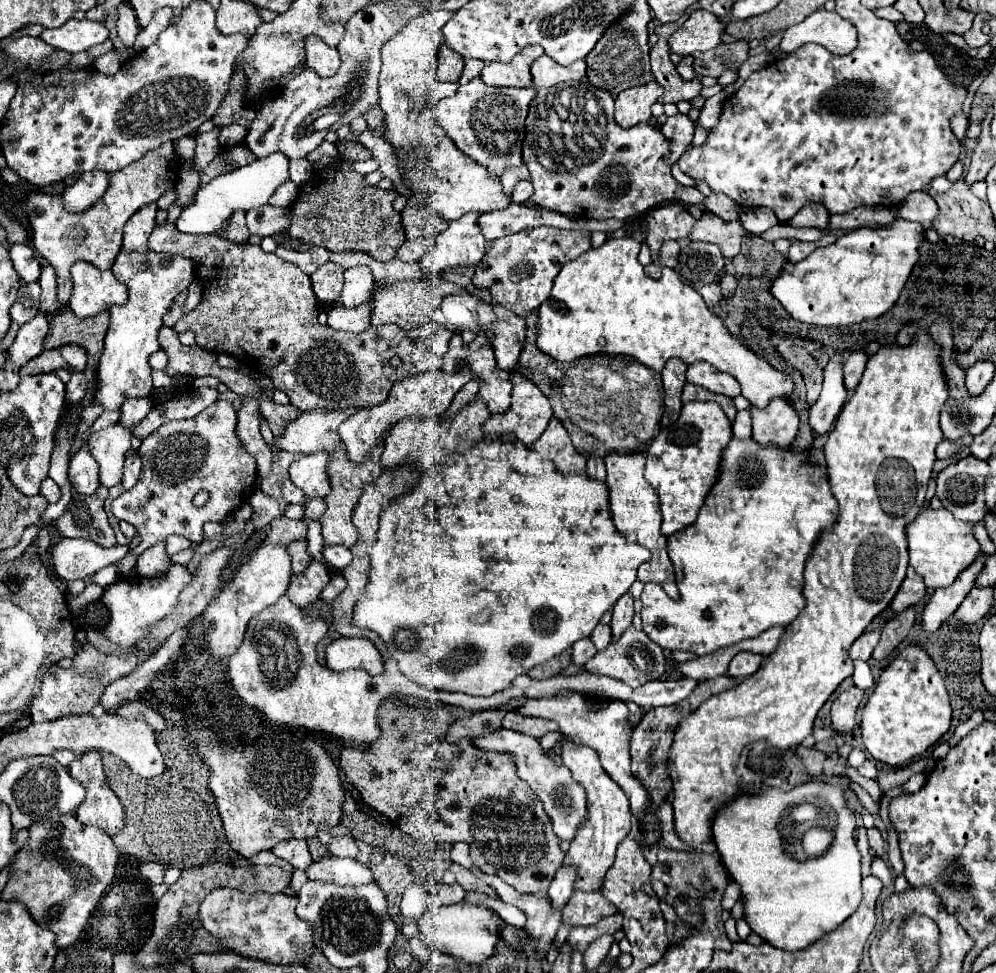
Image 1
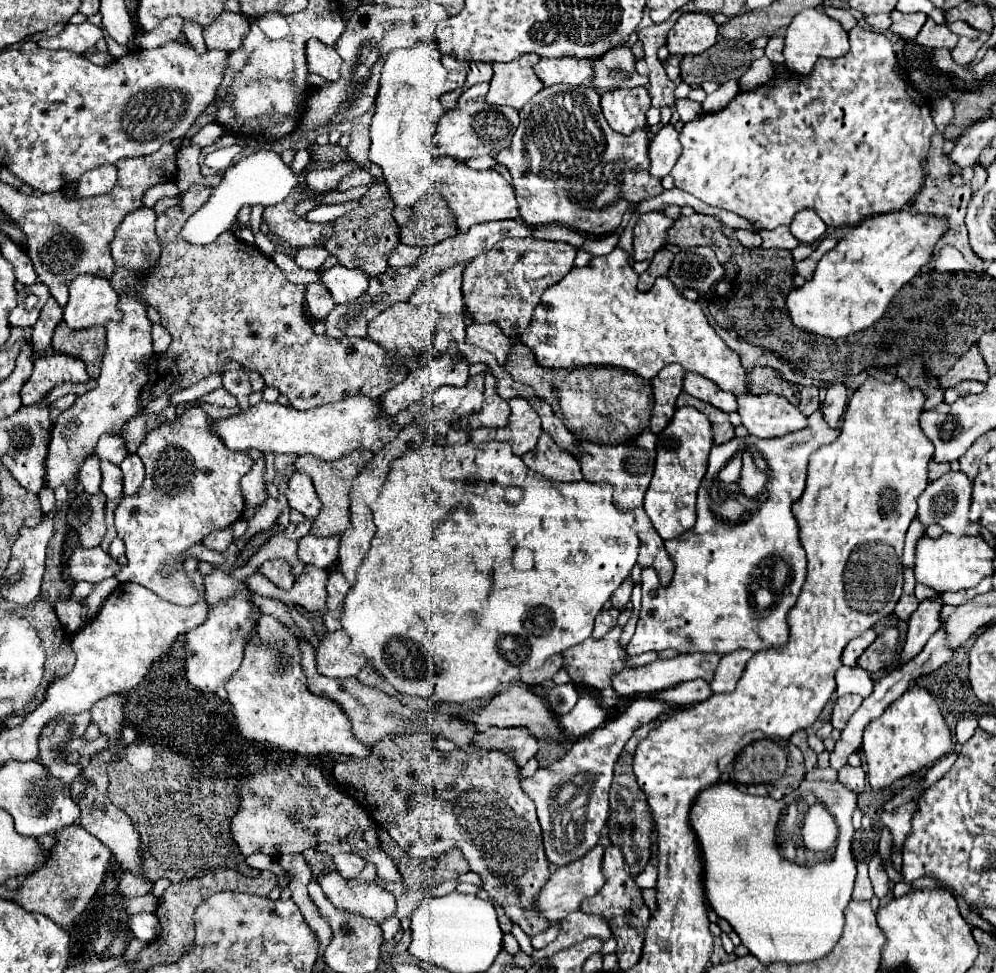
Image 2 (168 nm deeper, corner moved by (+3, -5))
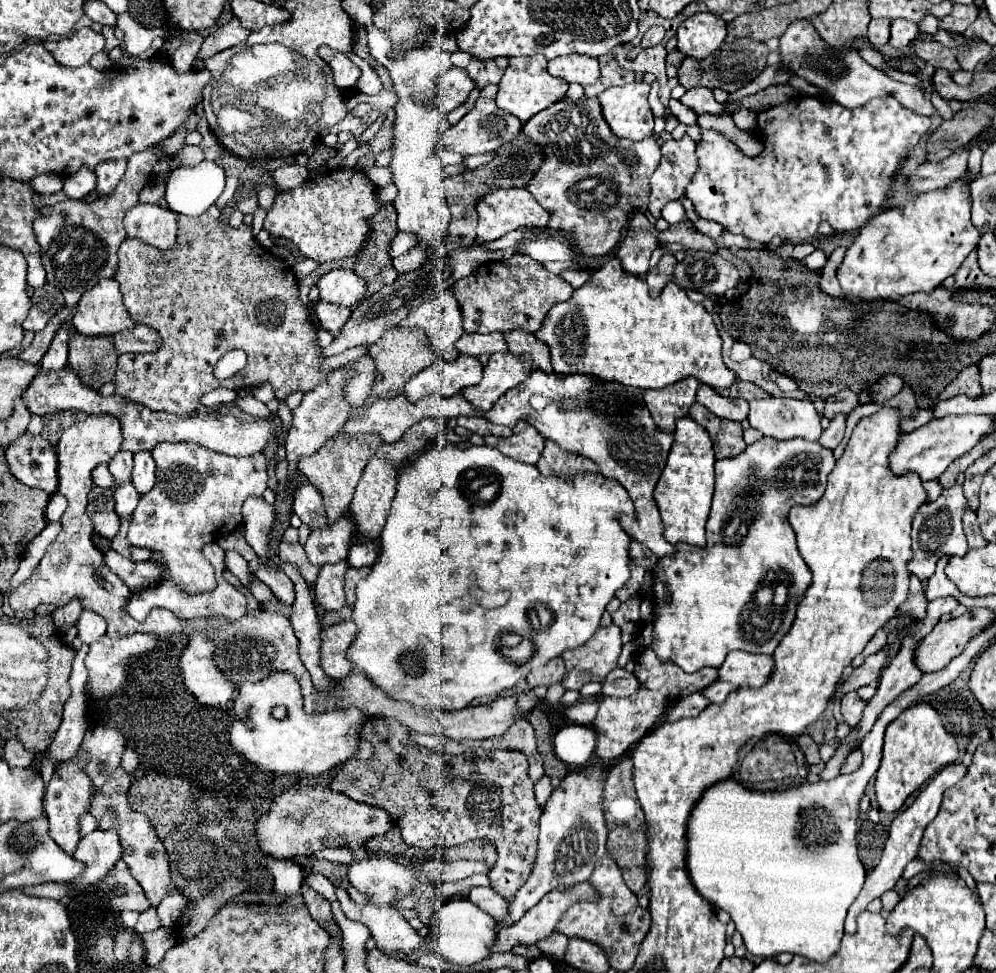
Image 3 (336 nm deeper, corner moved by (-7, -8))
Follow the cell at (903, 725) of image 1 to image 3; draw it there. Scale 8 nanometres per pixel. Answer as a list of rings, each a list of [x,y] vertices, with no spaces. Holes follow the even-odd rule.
[[[915,704],[905,708],[885,730],[883,760],[877,770],[875,794],[877,804],[883,812],[897,812],[909,794],[913,794],[921,784],[935,776],[941,768],[959,758],[959,748],[955,736],[949,734],[939,718],[939,712],[931,704]]]

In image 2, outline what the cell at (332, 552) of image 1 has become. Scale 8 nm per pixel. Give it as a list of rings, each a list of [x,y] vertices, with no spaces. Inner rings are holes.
[[[305,535],[299,539],[297,555],[303,563],[311,563],[315,567],[329,569],[339,557],[339,535],[325,537],[325,539],[315,537],[315,535]]]

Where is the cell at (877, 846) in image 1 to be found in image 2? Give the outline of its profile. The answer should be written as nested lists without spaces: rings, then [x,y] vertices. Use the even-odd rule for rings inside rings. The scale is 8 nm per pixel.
[[[873,857],[869,861],[869,877],[871,877],[871,885],[873,885],[873,891],[879,899],[883,899],[889,891],[889,879],[887,879],[887,873],[881,869],[877,857]]]

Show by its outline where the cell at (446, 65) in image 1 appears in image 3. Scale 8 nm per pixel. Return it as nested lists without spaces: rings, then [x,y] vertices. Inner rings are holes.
[[[451,68],[437,84],[435,102],[443,112],[451,112],[467,100],[473,88],[475,88],[475,82],[469,78],[465,68]]]

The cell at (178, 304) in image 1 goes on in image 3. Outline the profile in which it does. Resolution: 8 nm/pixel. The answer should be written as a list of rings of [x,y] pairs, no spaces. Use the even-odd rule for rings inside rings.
[[[113,278],[101,280],[81,296],[77,314],[71,322],[75,330],[85,336],[113,336],[117,332],[135,328],[135,322],[123,304],[119,284]]]

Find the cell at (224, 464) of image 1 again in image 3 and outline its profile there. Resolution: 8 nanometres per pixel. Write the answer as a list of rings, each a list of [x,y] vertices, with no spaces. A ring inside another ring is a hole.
[[[193,442],[157,444],[157,448],[153,448],[151,454],[157,464],[157,482],[151,492],[147,492],[139,498],[139,504],[131,516],[131,526],[129,526],[127,538],[129,538],[131,546],[159,552],[163,558],[163,566],[169,572],[169,580],[181,592],[185,592],[185,594],[213,592],[213,588],[215,588],[213,566],[207,560],[203,560],[201,548],[209,542],[221,540],[223,536],[235,532],[241,526],[241,522],[243,522],[241,506],[243,506],[245,498],[251,494],[261,496],[267,488],[267,462],[265,462],[263,454],[235,458],[235,456],[211,452]]]

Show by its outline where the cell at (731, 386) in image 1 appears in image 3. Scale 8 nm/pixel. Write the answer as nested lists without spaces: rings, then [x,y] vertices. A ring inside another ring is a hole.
[[[701,384],[697,390],[697,402],[703,404],[707,410],[711,410],[719,418],[743,422],[749,412],[749,404],[743,398],[725,398],[717,394],[711,386]]]

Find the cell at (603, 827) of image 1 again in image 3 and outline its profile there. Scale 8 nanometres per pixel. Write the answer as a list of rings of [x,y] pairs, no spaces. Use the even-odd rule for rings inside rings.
[[[579,882],[579,884],[573,884],[569,888],[563,888],[563,890],[553,890],[549,892],[549,896],[543,896],[519,922],[515,922],[513,926],[509,928],[503,928],[497,936],[497,944],[493,944],[493,952],[509,952],[513,946],[517,944],[537,944],[537,940],[553,934],[557,930],[557,924],[561,922],[565,910],[569,910],[571,904],[579,902],[579,900],[597,900],[597,890],[593,888],[593,884],[589,882]]]

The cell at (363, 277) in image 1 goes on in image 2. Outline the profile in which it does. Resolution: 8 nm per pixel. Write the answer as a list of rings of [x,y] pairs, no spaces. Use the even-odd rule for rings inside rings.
[[[335,265],[321,273],[321,283],[329,289],[335,303],[347,303],[357,299],[367,289],[369,277],[361,269]]]

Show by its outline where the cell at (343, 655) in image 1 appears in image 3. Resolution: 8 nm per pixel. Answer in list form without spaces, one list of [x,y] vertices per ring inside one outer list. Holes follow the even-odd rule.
[[[347,620],[345,624],[327,626],[321,632],[321,668],[331,680],[343,680],[351,674],[353,666],[345,658],[351,640],[355,638],[355,624]]]

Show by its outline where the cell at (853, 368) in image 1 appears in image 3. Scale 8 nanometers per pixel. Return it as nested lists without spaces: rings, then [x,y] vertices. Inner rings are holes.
[[[843,412],[835,414],[835,418],[833,418],[831,424],[829,424],[829,428],[823,430],[823,434],[821,434],[821,438],[819,438],[819,444],[825,446],[825,448],[835,450],[835,446],[837,446],[837,444],[841,442],[841,438],[843,438],[843,432],[845,432],[845,420],[847,420],[847,416],[845,416]]]

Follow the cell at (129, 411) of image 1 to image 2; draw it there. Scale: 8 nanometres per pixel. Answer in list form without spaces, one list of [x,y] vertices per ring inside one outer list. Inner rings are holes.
[[[103,435],[97,443],[95,455],[99,459],[105,459],[105,461],[119,465],[127,457],[127,449],[125,449],[125,443],[119,435]]]

